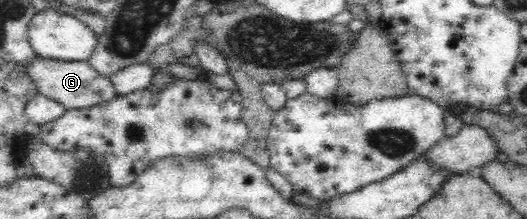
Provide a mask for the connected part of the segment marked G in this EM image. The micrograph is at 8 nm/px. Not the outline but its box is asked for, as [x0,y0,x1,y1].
[24,56,117,109]

